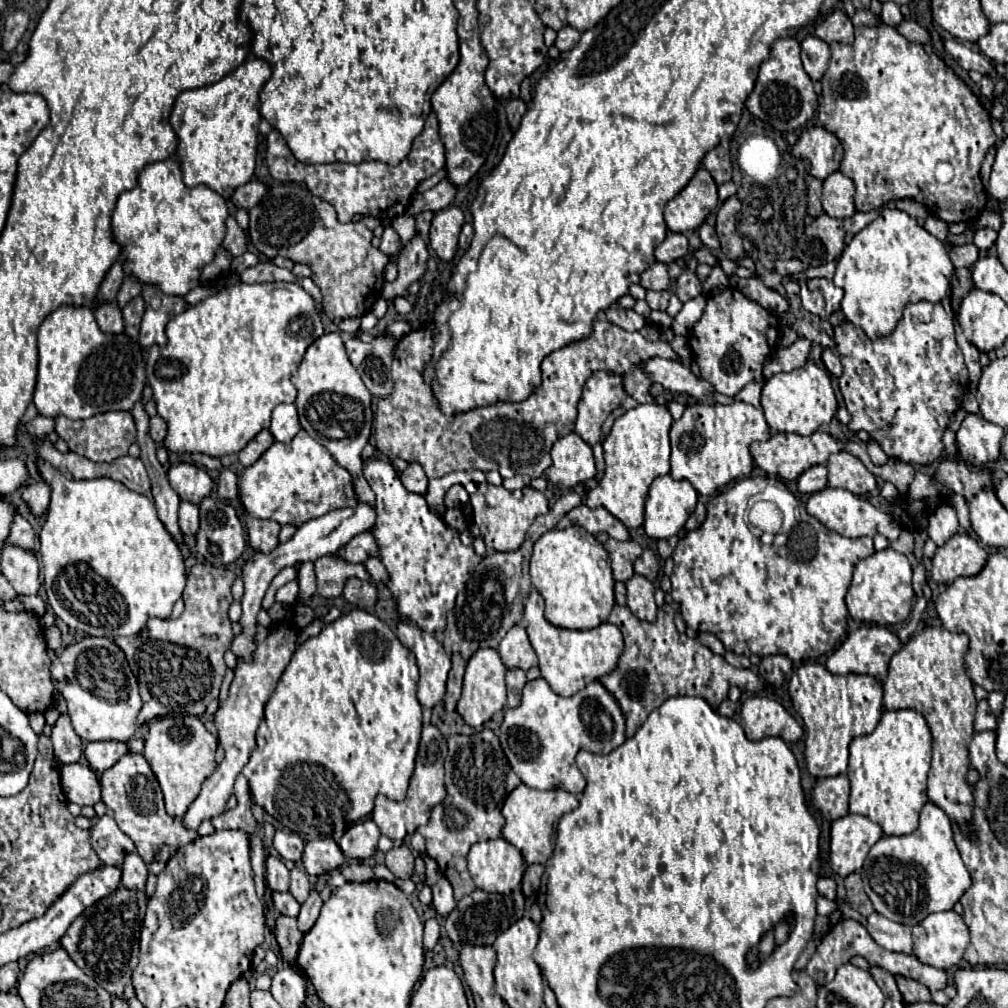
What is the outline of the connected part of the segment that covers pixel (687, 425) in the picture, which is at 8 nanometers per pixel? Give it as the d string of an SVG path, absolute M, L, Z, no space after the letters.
M733 402L729 406L721 404L691 404L685 408L683 416L671 426L671 476L675 480L689 480L693 488L711 496L721 486L745 478L753 470L753 458L749 454L749 444L753 440L769 440L771 430L765 422L763 410L745 402Z

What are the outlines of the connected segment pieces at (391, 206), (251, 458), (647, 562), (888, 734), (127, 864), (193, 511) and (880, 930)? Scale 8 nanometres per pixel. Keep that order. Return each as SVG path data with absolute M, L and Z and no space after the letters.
M431 112L425 120L423 132L413 140L411 152L405 160L401 160L397 166L389 166L379 160L371 162L359 162L359 164L347 164L347 162L331 162L331 164L301 164L285 144L283 136L273 130L267 136L267 166L275 180L279 182L297 182L305 184L307 190L323 200L327 200L335 210L339 222L349 222L355 214L363 216L375 216L375 218L395 218L399 214L405 214L413 196L413 190L417 190L419 182L433 176L437 170L445 166L445 148L439 140L439 122L437 116Z
M261 430L241 452L239 452L239 460L243 466L251 466L259 460L259 456L275 442L275 438L271 440L271 432L269 430Z
M643 550L643 554L635 560L635 574L641 574L649 580L655 580L659 576L659 558L653 550Z
M885 710L877 728L871 734L857 736L849 744L849 780L851 780L851 798L849 810L853 814L867 816L871 822L879 824L885 834L901 836L911 834L919 826L919 812L925 806L927 798L927 776L931 768L931 732L923 714L915 710Z
M129 854L123 862L123 886L127 890L145 890L147 864L139 854Z
M181 502L179 508L179 528L183 534L195 536L199 530L199 506L191 502Z
M871 914L867 918L867 930L871 934L871 938L883 946L885 950L891 952L903 952L903 954L911 954L913 950L913 940L911 940L911 928L893 920L887 920L881 914Z

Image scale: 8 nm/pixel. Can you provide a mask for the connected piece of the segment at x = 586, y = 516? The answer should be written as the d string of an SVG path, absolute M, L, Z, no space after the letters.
M586 505L577 506L559 520L557 528L561 530L561 528L567 528L567 526L575 526L575 524L585 528L589 534L607 532L615 540L629 540L631 538L629 530L623 526L623 522L619 522L613 514L609 514L602 506L595 509Z

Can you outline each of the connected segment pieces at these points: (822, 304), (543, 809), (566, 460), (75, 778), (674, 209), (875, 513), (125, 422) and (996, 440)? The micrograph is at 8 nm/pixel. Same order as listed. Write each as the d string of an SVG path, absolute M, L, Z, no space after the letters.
M826 278L800 280L799 285L802 306L810 313L828 318L840 309L844 292L836 287L832 280Z
M519 784L503 804L503 816L505 816L503 838L511 842L515 848L519 848L527 864L545 864L549 860L549 854L553 852L555 826L559 818L565 812L575 810L577 806L579 806L579 800L571 792L565 792L565 790L541 792L525 784Z
M575 432L559 438L551 448L553 464L545 470L547 480L561 488L563 492L571 490L577 482L595 478L595 458L587 442L583 442Z
M75 762L61 768L61 786L69 802L97 804L101 800L99 779L83 762Z
M699 168L689 184L665 206L665 224L671 232L697 230L717 206L717 184L705 168Z
M827 486L825 490L819 490L815 494L809 496L807 504L805 504L807 512L811 516L815 516L825 528L841 534L841 536L849 536L849 538L859 538L859 536L873 536L873 534L883 534L887 540L897 540L901 534L901 528L897 524L893 524L893 520L877 510L871 502L867 502L865 498L849 492L849 490L841 490L841 488L831 488Z
M105 412L87 420L69 420L65 416L55 418L55 432L67 442L69 450L87 456L93 462L113 462L125 456L129 446L135 442L135 422L131 412Z
M969 414L957 430L957 448L965 462L975 466L999 458L1003 430L981 416Z

